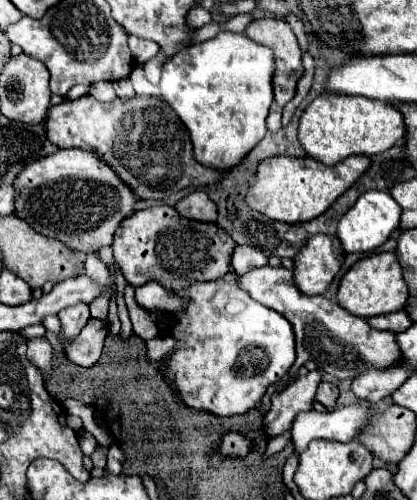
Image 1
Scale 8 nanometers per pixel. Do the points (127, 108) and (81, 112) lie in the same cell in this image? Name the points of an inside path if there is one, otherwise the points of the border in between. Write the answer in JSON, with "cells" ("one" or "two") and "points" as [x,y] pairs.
{"cells":"one","points":[[103,121]]}

